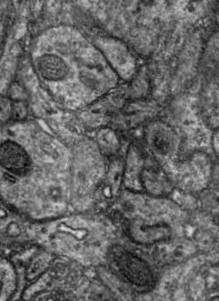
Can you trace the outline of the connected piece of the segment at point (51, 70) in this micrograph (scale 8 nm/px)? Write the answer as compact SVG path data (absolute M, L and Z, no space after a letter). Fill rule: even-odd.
M73 25L52 26L30 38L33 67L55 102L64 110L77 112L93 104L121 83L102 52Z

